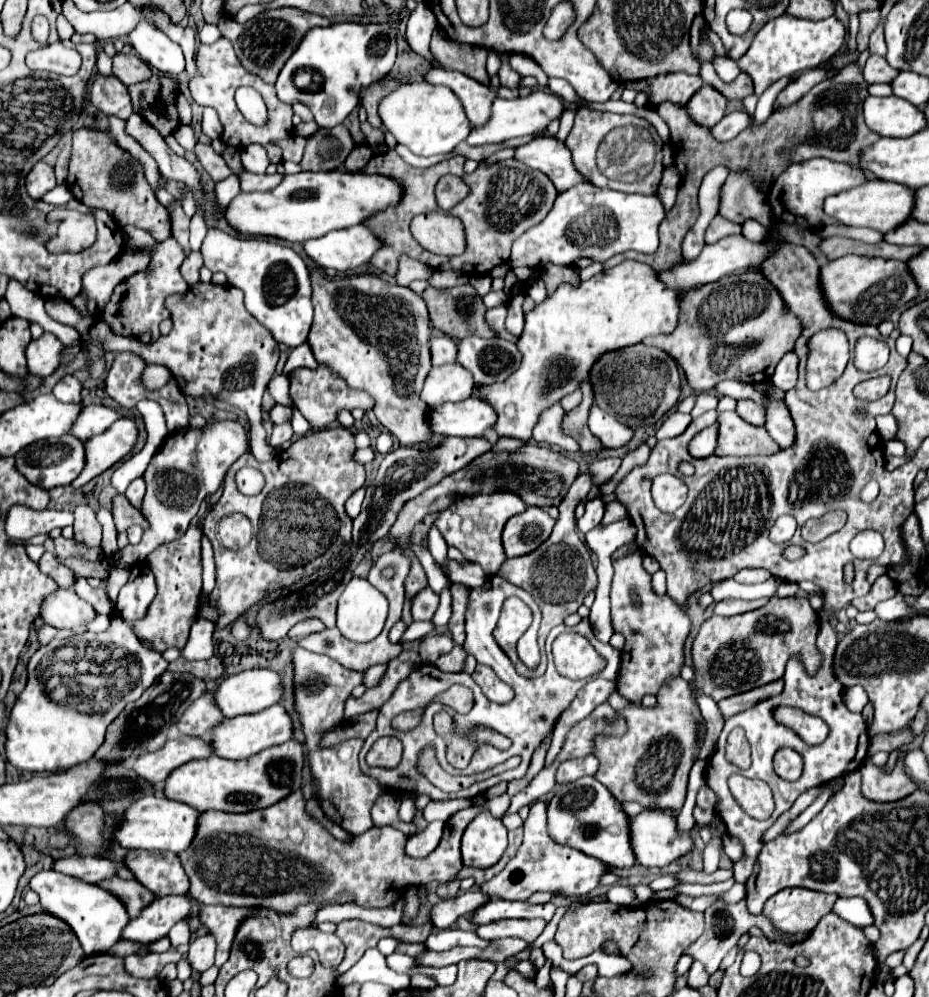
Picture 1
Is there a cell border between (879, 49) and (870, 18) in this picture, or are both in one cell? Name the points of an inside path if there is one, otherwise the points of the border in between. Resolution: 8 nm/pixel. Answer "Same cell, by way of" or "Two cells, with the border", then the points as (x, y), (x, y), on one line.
Two cells, with the border (867, 49), (869, 47), (869, 40), (871, 34), (878, 28), (878, 25), (882, 23)

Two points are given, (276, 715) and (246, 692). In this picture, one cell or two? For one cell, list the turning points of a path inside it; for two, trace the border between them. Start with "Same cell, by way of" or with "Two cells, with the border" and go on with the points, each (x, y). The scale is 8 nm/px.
Two cells, with the border (225, 718), (231, 719), (232, 717), (238, 717), (238, 715), (259, 713), (264, 709), (270, 708), (272, 705), (279, 704)

